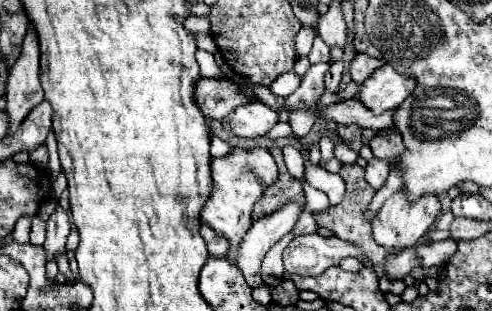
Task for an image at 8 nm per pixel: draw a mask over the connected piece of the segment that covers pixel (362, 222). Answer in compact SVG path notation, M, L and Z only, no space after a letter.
M343 164L339 174L345 178L345 184L347 184L347 192L345 192L345 198L339 206L335 208L329 208L327 212L319 212L317 214L317 224L319 226L325 226L329 230L335 232L335 236L343 238L343 240L351 240L355 244L363 244L363 250L367 252L367 258L373 262L373 268L377 272L379 278L385 278L385 256L387 256L387 250L381 248L375 238L373 238L373 228L371 228L371 220L365 216L373 196L375 196L375 190L365 182L365 170L359 168L357 164Z

